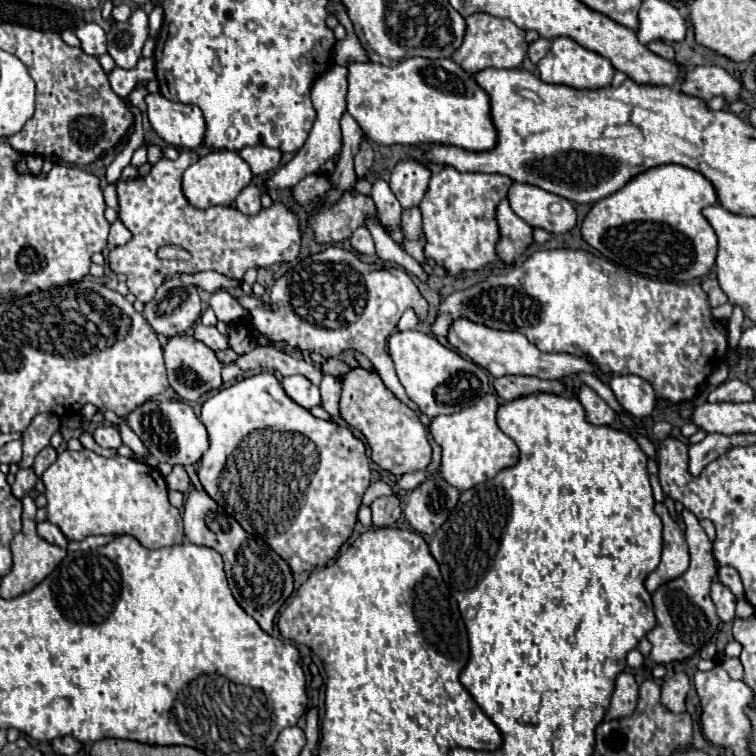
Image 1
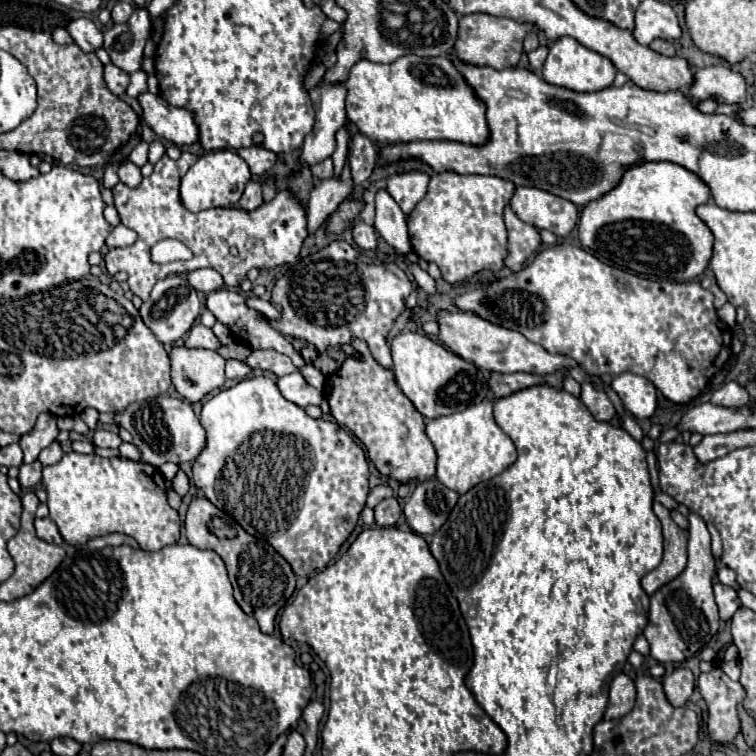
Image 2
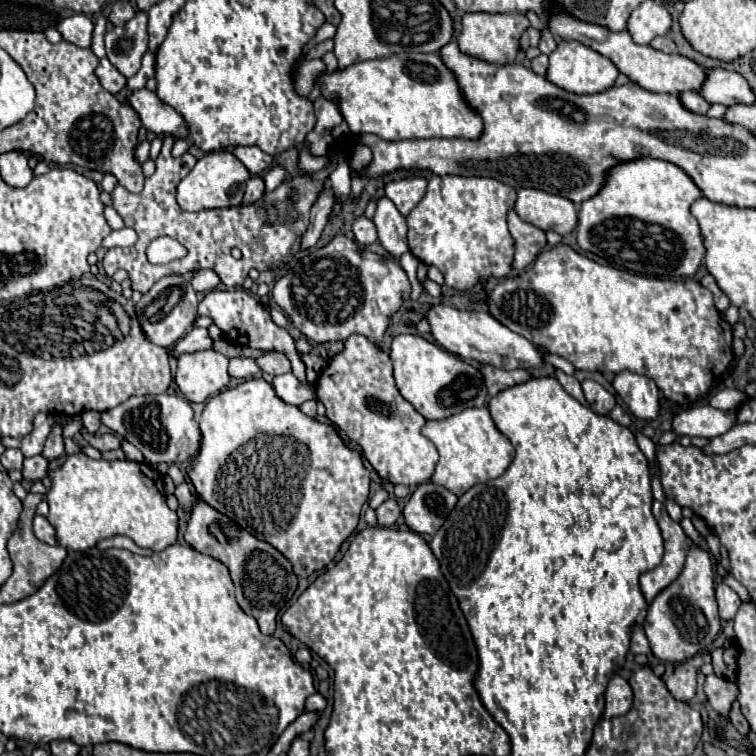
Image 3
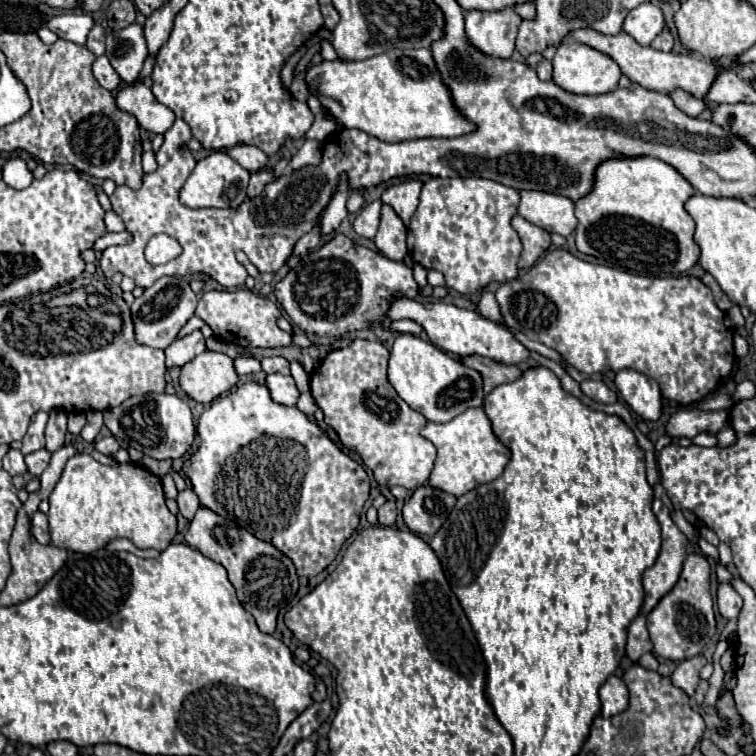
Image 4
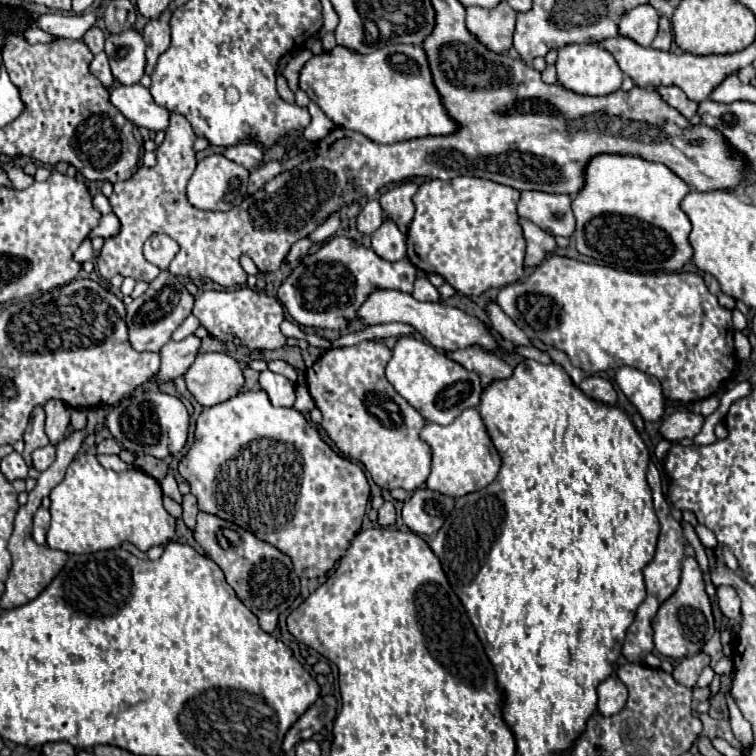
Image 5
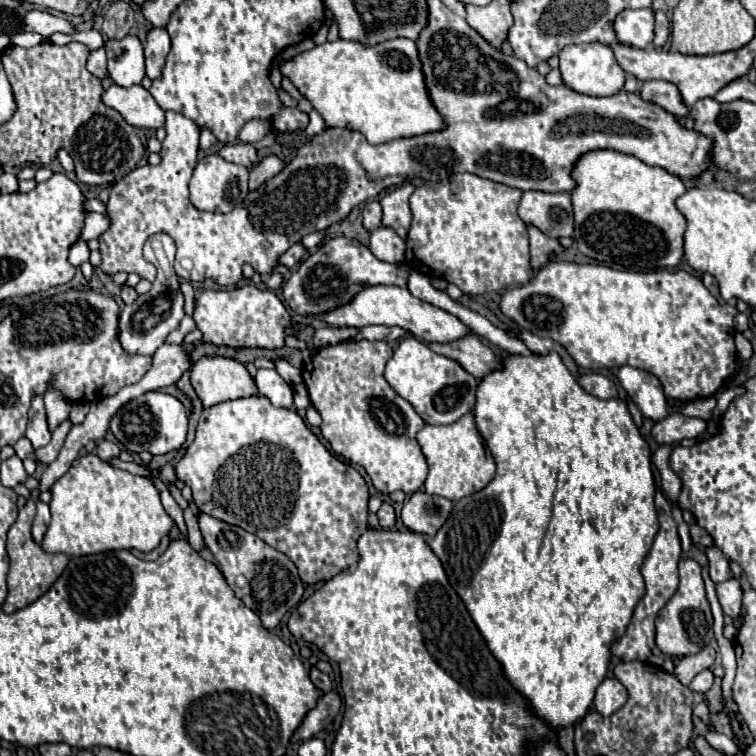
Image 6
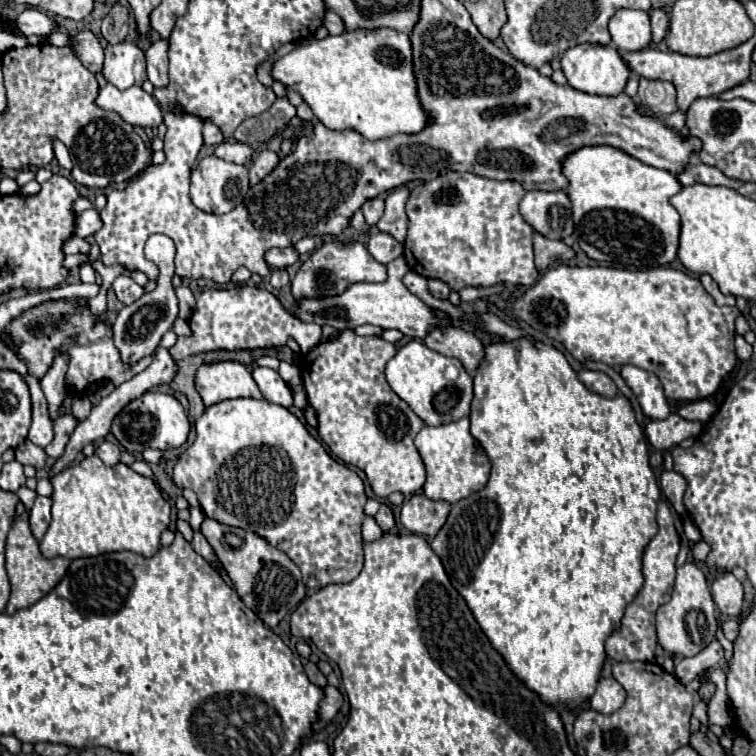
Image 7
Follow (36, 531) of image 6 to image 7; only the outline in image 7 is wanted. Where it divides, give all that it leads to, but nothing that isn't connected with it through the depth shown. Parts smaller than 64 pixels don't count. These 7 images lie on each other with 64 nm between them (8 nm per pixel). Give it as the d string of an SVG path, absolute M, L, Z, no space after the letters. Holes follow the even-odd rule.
M38 496L34 500L34 506L30 508L30 528L36 540L42 540L42 536L48 530L50 524L50 506L52 506L52 498L50 496Z

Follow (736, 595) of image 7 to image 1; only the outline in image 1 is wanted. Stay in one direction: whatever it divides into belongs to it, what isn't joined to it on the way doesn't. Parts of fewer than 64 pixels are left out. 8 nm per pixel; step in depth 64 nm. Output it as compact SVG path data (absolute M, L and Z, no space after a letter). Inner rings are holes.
M720 582L712 584L712 602L718 608L718 616L722 622L732 622L736 610L736 596Z

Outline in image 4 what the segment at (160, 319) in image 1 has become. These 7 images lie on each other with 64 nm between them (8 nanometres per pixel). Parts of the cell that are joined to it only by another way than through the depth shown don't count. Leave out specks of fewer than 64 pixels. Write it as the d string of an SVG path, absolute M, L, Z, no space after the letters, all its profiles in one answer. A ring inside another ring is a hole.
M162 276L150 288L146 288L144 294L140 298L136 298L130 306L136 342L150 346L150 348L164 350L170 342L176 340L178 330L194 316L196 302L198 302L196 294L190 290L188 282L184 282L182 278L176 278L176 276Z

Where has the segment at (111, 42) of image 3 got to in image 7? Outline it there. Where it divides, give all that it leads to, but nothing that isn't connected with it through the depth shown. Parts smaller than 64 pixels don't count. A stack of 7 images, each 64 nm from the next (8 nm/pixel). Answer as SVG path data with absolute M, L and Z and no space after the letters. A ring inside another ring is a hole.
M120 42L104 48L104 68L102 76L120 90L126 90L134 84L144 84L146 76L146 60L144 52L136 44Z

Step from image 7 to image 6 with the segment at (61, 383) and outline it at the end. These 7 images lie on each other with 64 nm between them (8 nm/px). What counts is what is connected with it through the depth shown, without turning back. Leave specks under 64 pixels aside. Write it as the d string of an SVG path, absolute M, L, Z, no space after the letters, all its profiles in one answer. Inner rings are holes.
M48 386L46 394L44 394L44 406L46 406L48 426L50 426L50 430L54 430L62 420L66 420L66 418L68 418L70 402L66 400L66 396L64 396L58 388Z

